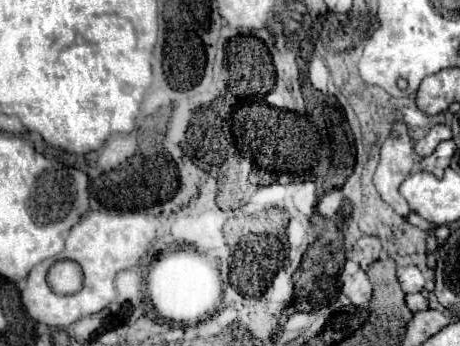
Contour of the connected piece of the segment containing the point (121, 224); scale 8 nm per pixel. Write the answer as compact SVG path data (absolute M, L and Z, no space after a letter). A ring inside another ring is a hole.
M93 211L85 215L69 233L65 249L39 265L35 265L27 277L25 289L21 293L23 305L27 313L47 325L47 327L69 327L81 317L103 311L115 297L115 275L123 269L131 269L139 263L141 255L147 251L149 243L155 239L159 219L155 215L147 215L141 211ZM59 259L73 259L81 265L85 273L83 289L73 295L57 295L47 285L47 269Z

